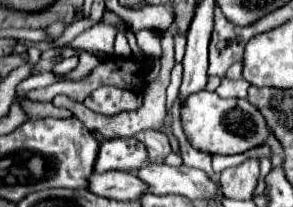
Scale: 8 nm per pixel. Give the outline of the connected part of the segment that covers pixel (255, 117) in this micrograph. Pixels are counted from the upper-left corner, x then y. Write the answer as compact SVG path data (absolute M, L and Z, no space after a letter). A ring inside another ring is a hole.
M207 90L189 96L189 102L181 106L181 124L189 142L207 154L239 154L265 144L271 134L261 112L253 104L239 98L219 98L215 92Z

